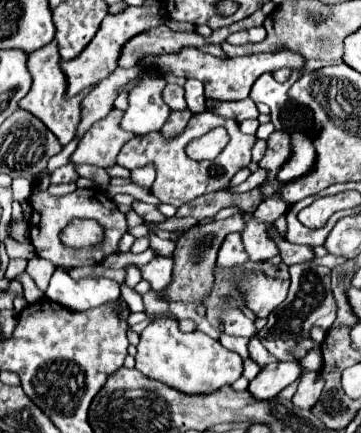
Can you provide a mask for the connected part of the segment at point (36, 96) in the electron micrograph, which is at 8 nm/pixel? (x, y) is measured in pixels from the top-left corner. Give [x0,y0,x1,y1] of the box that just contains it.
[19,41,89,145]

